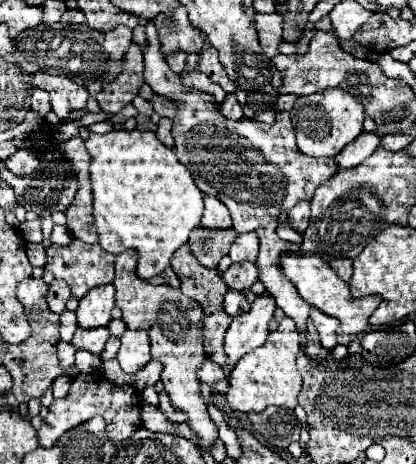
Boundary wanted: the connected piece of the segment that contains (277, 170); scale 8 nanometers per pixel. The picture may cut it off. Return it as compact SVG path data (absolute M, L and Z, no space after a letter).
M149 21L145 29L149 37L149 47L145 51L145 83L157 95L167 97L177 105L177 115L173 119L177 159L191 171L191 175L195 177L195 185L205 195L217 197L227 205L233 219L233 229L237 233L257 233L261 241L259 257L255 263L259 269L259 279L265 289L275 297L277 307L281 307L285 315L291 317L299 329L303 329L301 337L305 339L305 323L309 319L311 305L299 297L295 285L289 281L289 277L285 277L283 269L279 267L279 257L285 251L297 251L299 245L287 243L277 237L277 215L291 209L303 199L311 201L315 189L337 171L335 161L321 157L315 159L299 153L287 111L279 111L273 125L249 119L225 119L209 95L185 89L181 85L181 77L169 69L161 55L161 45L153 21Z

